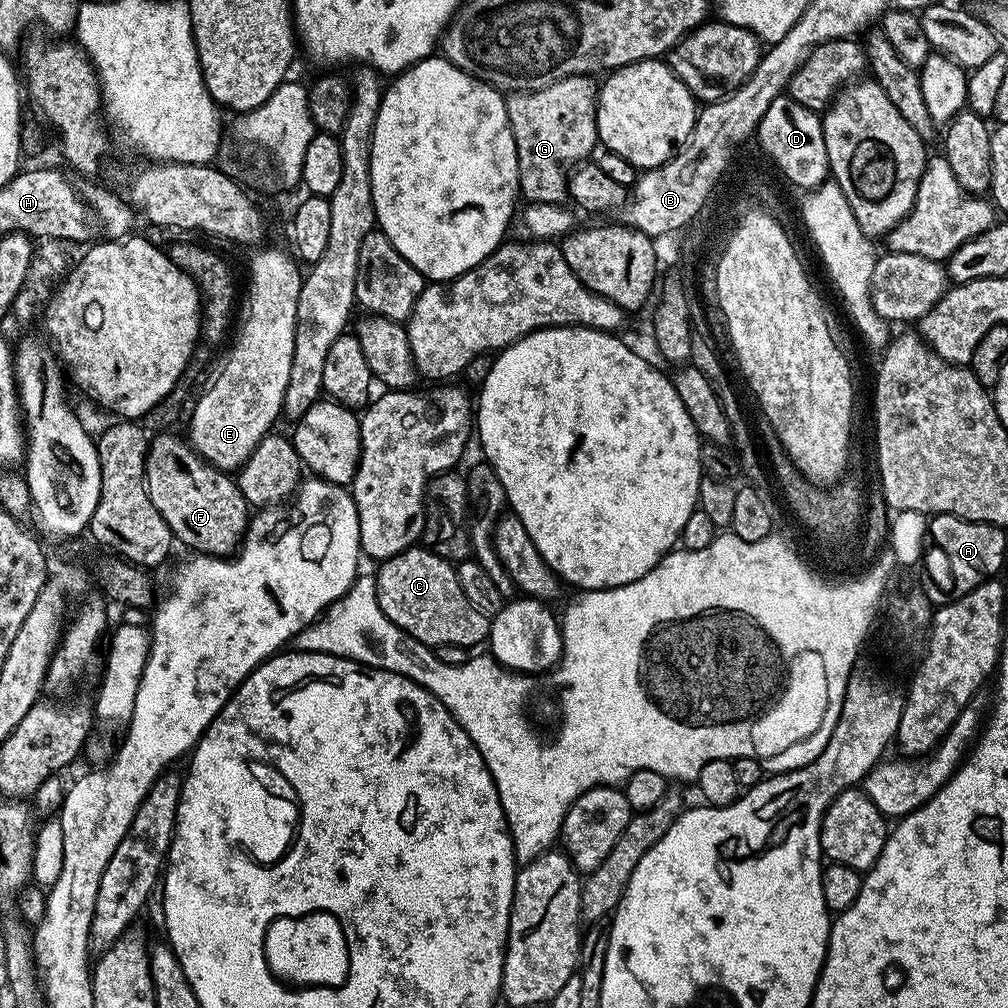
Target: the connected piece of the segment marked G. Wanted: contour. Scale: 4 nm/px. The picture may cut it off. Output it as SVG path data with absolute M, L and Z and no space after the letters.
M591 75L586 76L567 76L561 80L556 80L552 84L548 84L544 88L539 88L533 92L518 92L507 97L508 105L508 121L510 122L510 130L514 134L514 146L518 150L518 174L520 175L520 196L525 201L533 204L564 204L569 199L568 181L566 173L573 166L587 161L591 157L592 151L598 143L596 138L596 93L598 84Z

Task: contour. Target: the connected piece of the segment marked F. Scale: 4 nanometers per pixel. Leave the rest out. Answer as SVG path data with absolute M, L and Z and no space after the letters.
M164 430L156 434L156 437L151 437L148 457L144 463L144 485L150 494L150 502L154 502L154 510L158 510L166 526L170 526L173 537L179 543L181 540L186 547L192 548L188 550L206 556L231 557L239 549L246 535L250 519L249 502L229 473L207 464L201 456L197 456L191 443L183 435L180 436L175 436L172 430Z

